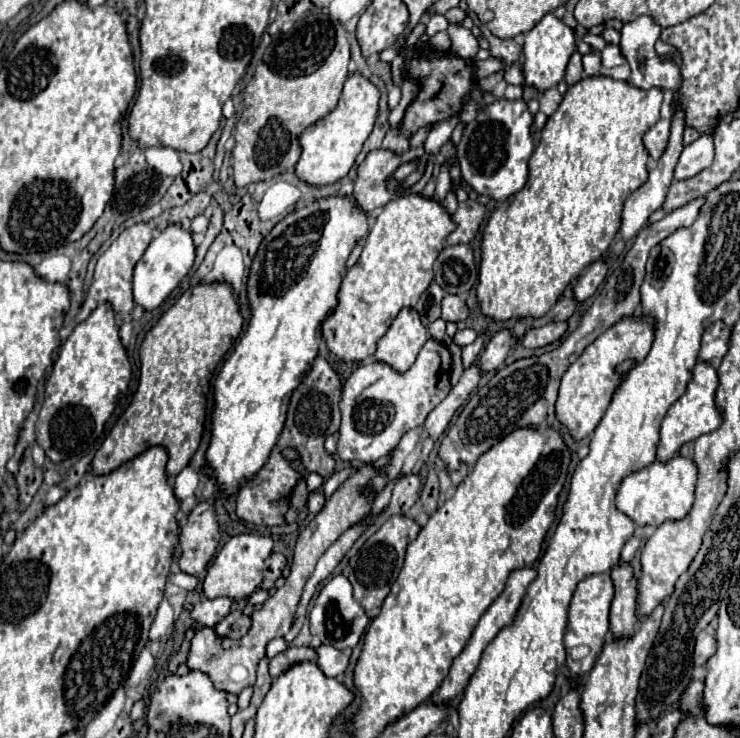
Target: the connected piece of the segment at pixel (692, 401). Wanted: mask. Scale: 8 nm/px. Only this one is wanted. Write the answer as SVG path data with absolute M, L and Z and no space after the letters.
M699 360L693 368L693 380L687 384L685 394L671 404L671 408L667 410L663 422L661 422L661 440L657 446L657 458L659 460L669 460L671 456L679 454L681 444L691 442L695 438L699 438L701 434L713 432L721 426L721 410L715 404L715 390L719 386L719 378L717 378L717 370L709 364Z

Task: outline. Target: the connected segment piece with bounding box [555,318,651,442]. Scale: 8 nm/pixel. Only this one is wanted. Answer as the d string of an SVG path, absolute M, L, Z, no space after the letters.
M623 318L603 332L593 344L589 344L585 352L569 366L561 378L559 398L555 402L555 418L567 428L573 440L585 440L603 418L607 400L611 400L611 388L619 384L615 368L627 358L643 360L643 356L647 356L647 348L651 348L651 328L647 328L647 320Z

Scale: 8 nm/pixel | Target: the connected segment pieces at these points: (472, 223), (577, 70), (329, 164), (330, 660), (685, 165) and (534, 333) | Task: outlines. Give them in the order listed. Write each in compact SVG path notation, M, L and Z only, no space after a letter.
M475 200L459 202L459 208L451 218L457 224L457 228L447 236L447 244L449 246L453 246L453 244L469 244L475 238L481 222L485 218L485 206L475 202Z
M575 52L567 64L567 70L565 70L565 82L571 86L575 82L579 82L583 78L583 64L581 64L581 54Z
M351 74L343 86L343 94L339 98L339 104L333 112L305 128L305 132L299 136L301 142L301 158L295 166L295 174L301 182L311 186L327 186L335 184L341 178L345 178L355 164L357 154L361 152L363 142L373 130L375 118L379 110L379 90L361 74Z
M321 644L317 650L317 664L325 676L339 676L349 664L349 658L345 652Z
M703 134L693 144L685 146L679 156L679 166L675 166L675 180L687 180L695 174L699 174L707 164L711 164L715 156L711 136Z
M551 322L541 328L531 328L521 340L521 346L525 348L541 348L555 340L559 340L567 332L567 322Z

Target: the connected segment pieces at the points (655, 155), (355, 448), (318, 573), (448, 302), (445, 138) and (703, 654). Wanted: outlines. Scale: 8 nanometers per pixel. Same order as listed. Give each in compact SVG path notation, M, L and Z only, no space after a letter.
M659 120L647 134L645 134L645 146L651 154L653 160L659 160L667 148L669 142L669 132L671 132L671 120Z
M429 338L409 370L397 372L385 362L359 366L343 384L341 392L341 428L337 456L343 462L371 464L387 456L399 444L403 432L423 424L427 414L451 392L451 354L447 346Z
M355 524L355 526L351 526L321 558L319 558L319 562L317 562L317 568L315 568L315 572L311 574L311 578L307 580L307 584L305 584L305 590L303 590L303 596L301 596L301 600L299 600L299 606L297 606L297 614L295 614L295 622L293 622L293 626L291 626L291 630L285 634L285 640L291 644L293 642L293 638L299 634L299 630L301 630L301 626L303 626L303 622L305 622L305 616L307 616L307 606L309 606L309 600L311 600L311 596L315 594L315 590L317 590L317 586L319 586L319 582L323 582L331 572L333 572L333 568L341 562L341 558L345 556L345 552L353 546L353 542L365 532L365 528L367 528L367 524Z
M447 294L447 296L443 298L441 308L443 308L441 318L443 318L445 322L461 322L461 320L465 320L465 318L469 316L467 304L465 304L459 296L453 296L453 294Z
M451 116L449 120L443 120L443 122L435 124L435 126L431 128L431 132L429 132L423 148L425 148L429 154L437 156L437 154L441 152L441 146L451 140L451 132L455 130L457 124L459 124L459 118L457 118L457 116Z
M703 630L695 642L695 656L693 656L695 666L703 666L713 654L715 654L715 636Z

